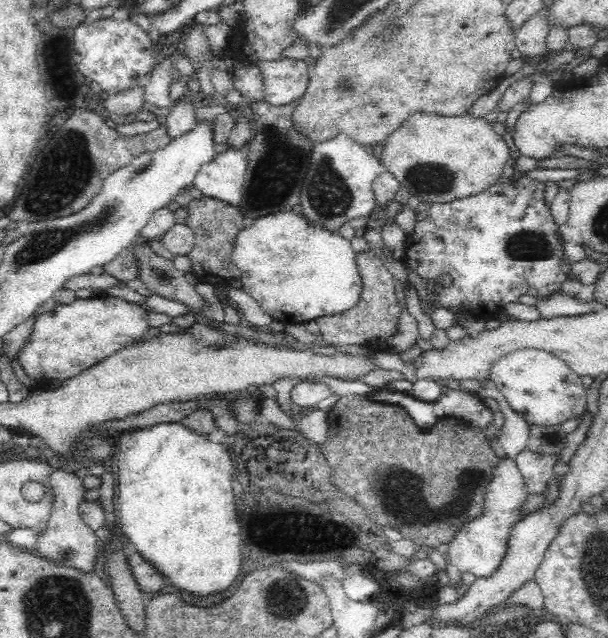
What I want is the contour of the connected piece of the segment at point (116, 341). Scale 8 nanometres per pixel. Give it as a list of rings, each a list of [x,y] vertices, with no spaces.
[[[116,296],[78,299],[70,305],[57,304],[53,311],[38,315],[34,323],[33,341],[20,349],[18,361],[24,371],[37,381],[68,380],[91,369],[104,359],[136,340],[152,334],[148,310]]]

